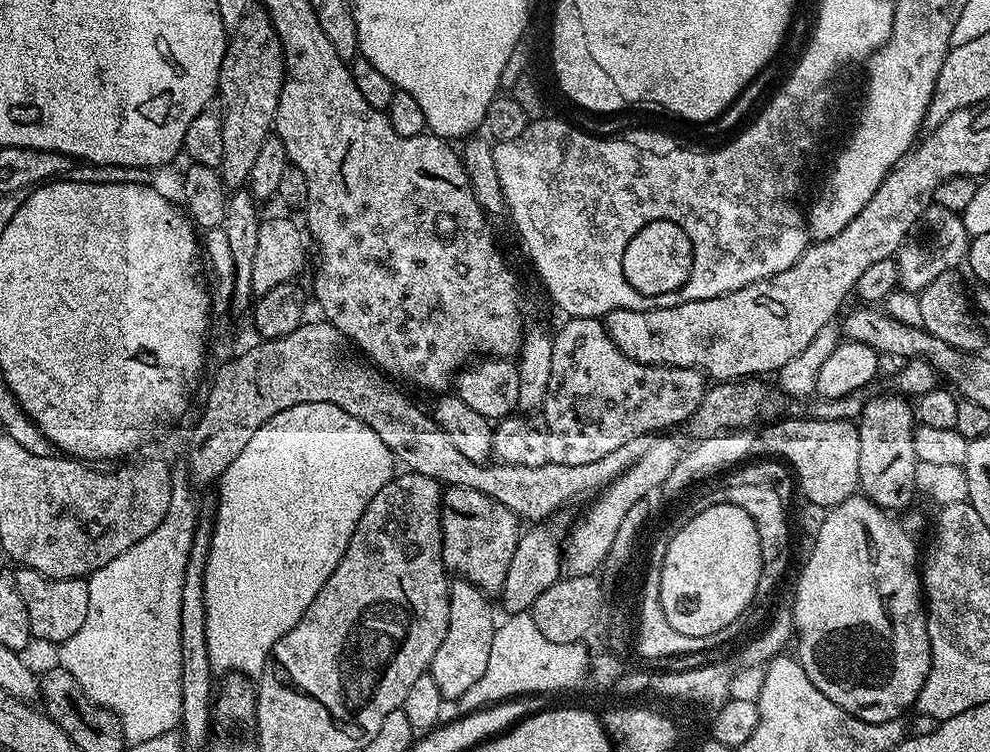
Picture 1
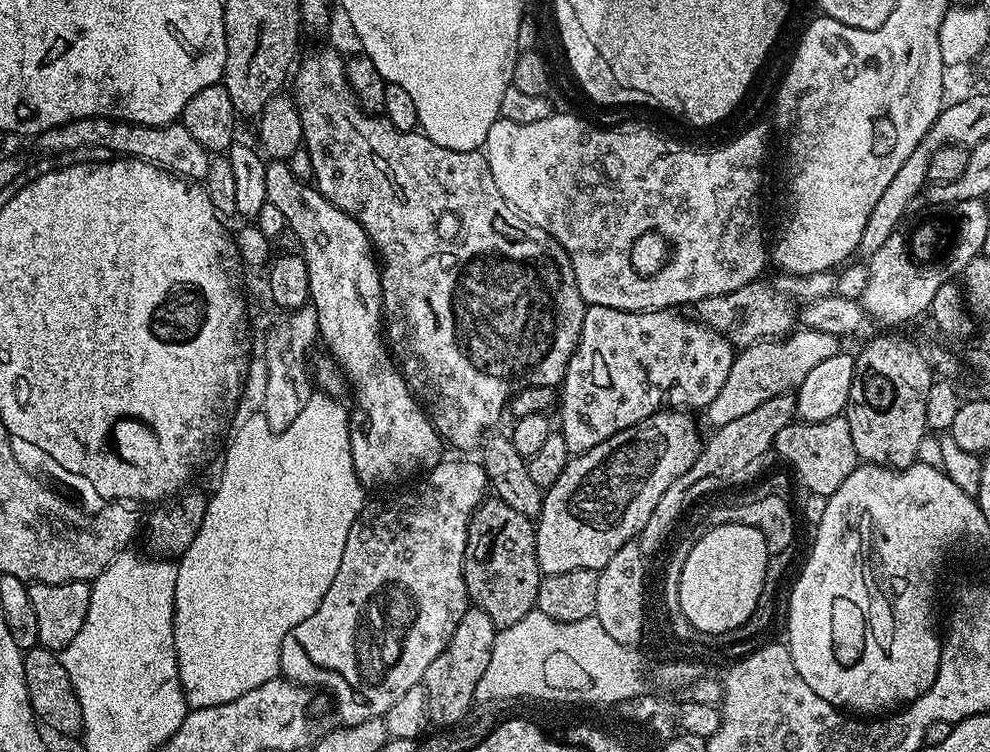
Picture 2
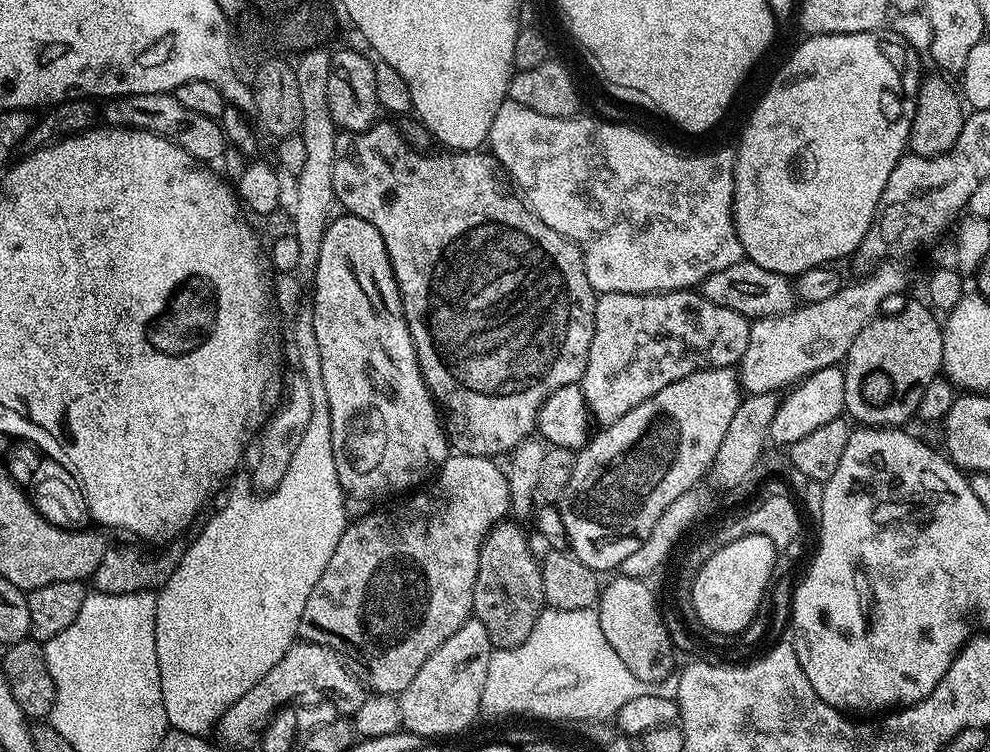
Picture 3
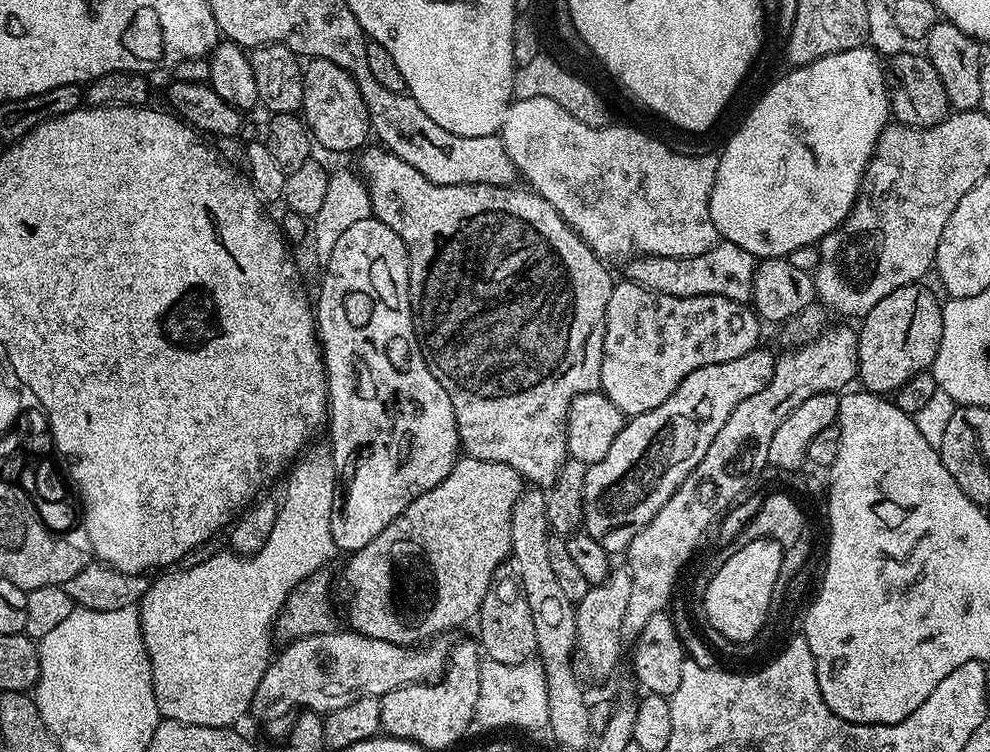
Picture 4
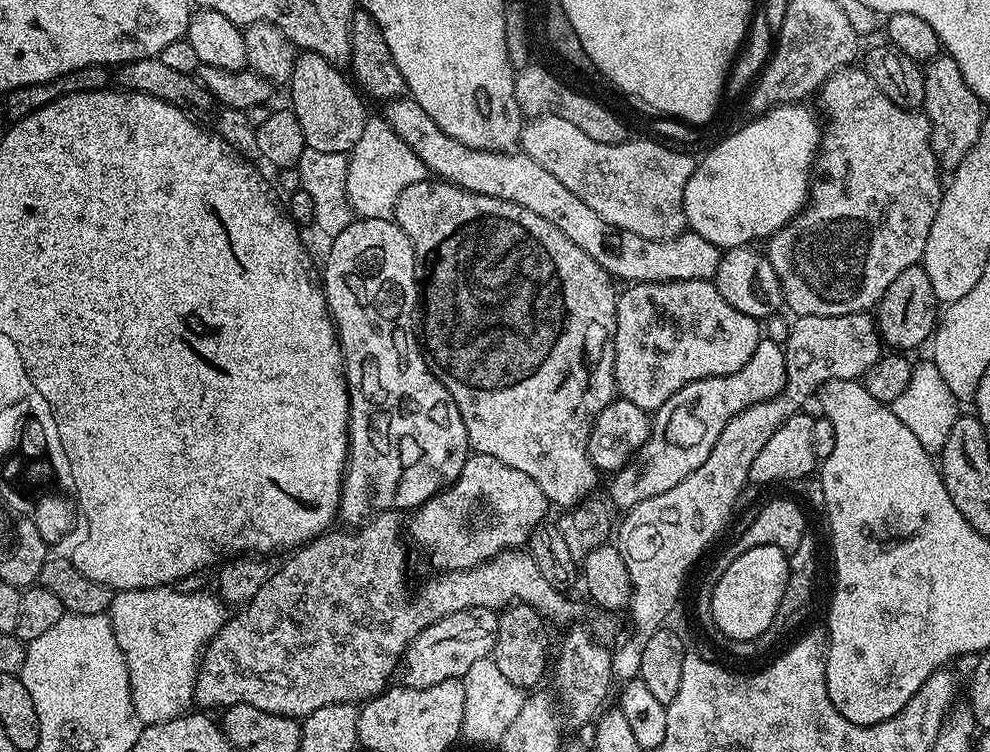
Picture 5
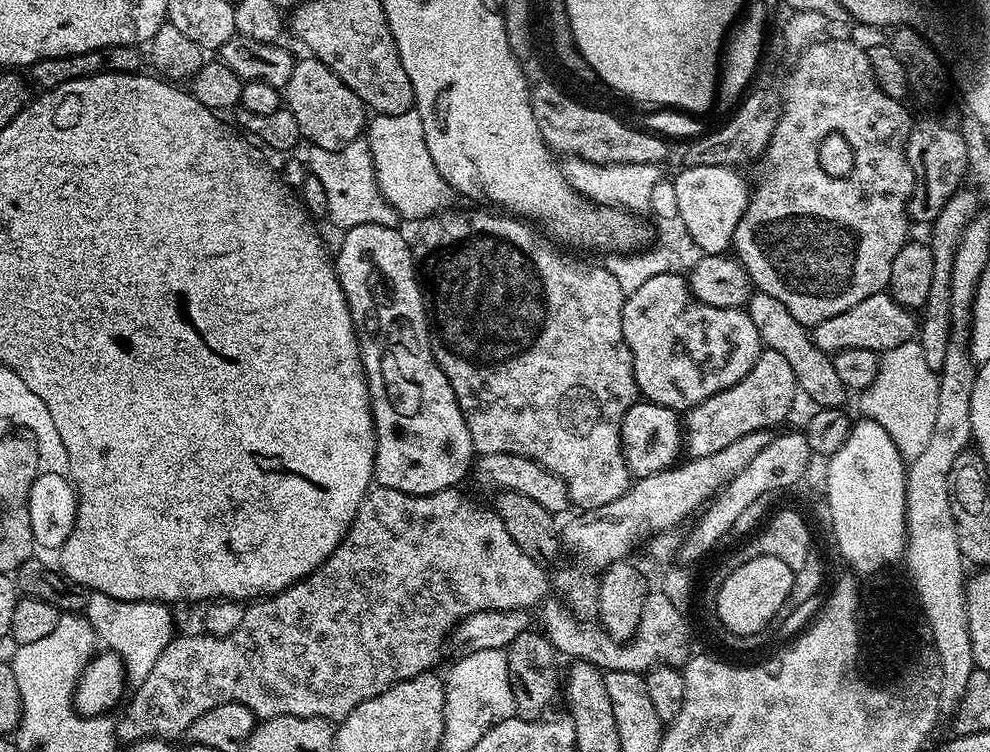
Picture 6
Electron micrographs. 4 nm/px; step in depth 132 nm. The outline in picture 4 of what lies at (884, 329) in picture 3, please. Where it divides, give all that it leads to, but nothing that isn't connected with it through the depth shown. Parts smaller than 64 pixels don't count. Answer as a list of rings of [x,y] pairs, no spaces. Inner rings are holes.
[[[923,283],[886,294],[858,324],[858,380],[867,391],[892,394],[919,372],[929,371],[942,342],[942,304]]]

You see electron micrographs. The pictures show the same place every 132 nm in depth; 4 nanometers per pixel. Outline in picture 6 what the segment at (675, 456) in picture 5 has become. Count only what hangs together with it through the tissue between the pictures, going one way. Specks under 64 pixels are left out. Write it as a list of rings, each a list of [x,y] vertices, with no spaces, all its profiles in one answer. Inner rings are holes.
[[[764,348],[758,362],[754,362],[750,374],[746,374],[746,378],[742,378],[742,382],[734,382],[734,386],[706,398],[706,402],[688,409],[682,420],[683,447],[689,457],[718,454],[718,450],[726,450],[726,446],[730,446],[730,442],[738,442],[738,438],[746,438],[746,434],[779,429],[781,427],[779,424],[791,414],[792,403],[795,402],[796,396],[798,397],[798,389],[794,369],[787,364],[786,358],[782,358],[782,354],[778,354],[778,350]]]

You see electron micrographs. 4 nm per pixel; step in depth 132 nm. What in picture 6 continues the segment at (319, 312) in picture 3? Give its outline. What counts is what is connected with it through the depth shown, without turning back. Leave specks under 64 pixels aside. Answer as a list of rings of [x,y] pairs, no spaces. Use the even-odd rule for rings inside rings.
[[[366,224],[354,226],[343,233],[344,241],[341,242],[340,249],[337,252],[335,249],[334,263],[336,265],[336,273],[338,274],[338,282],[346,294],[346,302],[350,306],[350,318],[354,322],[362,366],[368,379],[368,393],[372,399],[372,421],[376,431],[376,457],[374,458],[374,470],[372,471],[375,483],[379,487],[389,488],[390,490],[402,490],[406,494],[429,496],[438,490],[457,487],[461,483],[459,480],[467,472],[469,475],[470,469],[474,464],[474,453],[472,451],[472,443],[470,442],[470,430],[466,430],[466,422],[464,421],[462,410],[458,406],[458,398],[454,394],[446,374],[442,374],[442,370],[432,353],[432,338],[428,331],[429,315],[426,311],[426,296],[422,291],[421,281],[418,279],[418,265],[412,258],[412,244],[409,237],[407,240],[399,230],[399,227],[392,227],[390,225]]]

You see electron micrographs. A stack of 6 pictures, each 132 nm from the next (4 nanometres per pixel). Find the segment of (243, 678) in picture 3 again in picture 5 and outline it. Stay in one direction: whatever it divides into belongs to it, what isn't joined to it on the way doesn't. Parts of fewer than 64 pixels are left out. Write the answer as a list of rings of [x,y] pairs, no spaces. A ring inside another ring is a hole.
[[[165,586],[117,591],[106,613],[108,621],[112,623],[114,638],[118,638],[118,650],[122,650],[126,658],[134,714],[138,714],[140,723],[144,726],[174,720],[177,716],[185,715],[193,707],[196,669],[200,657],[226,619],[226,605],[219,595],[212,593],[211,596],[208,592],[179,592],[178,589],[176,586]]]

